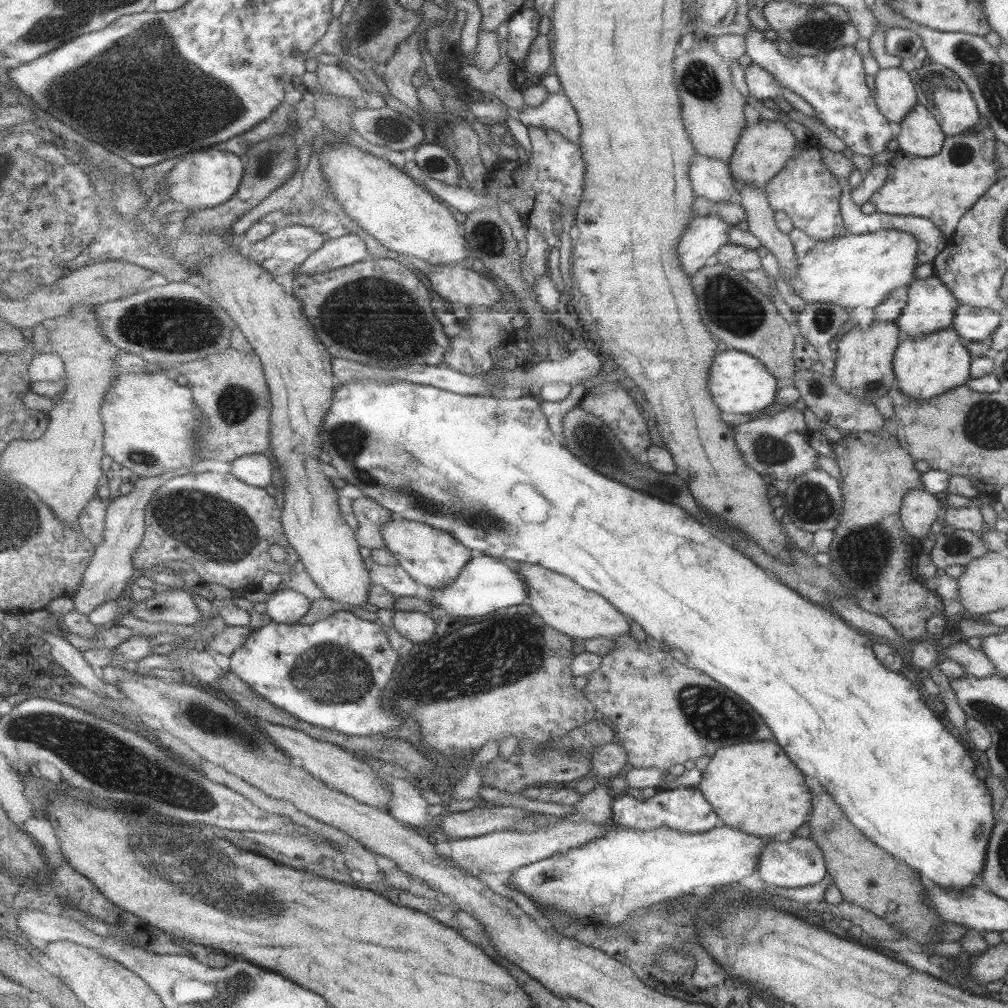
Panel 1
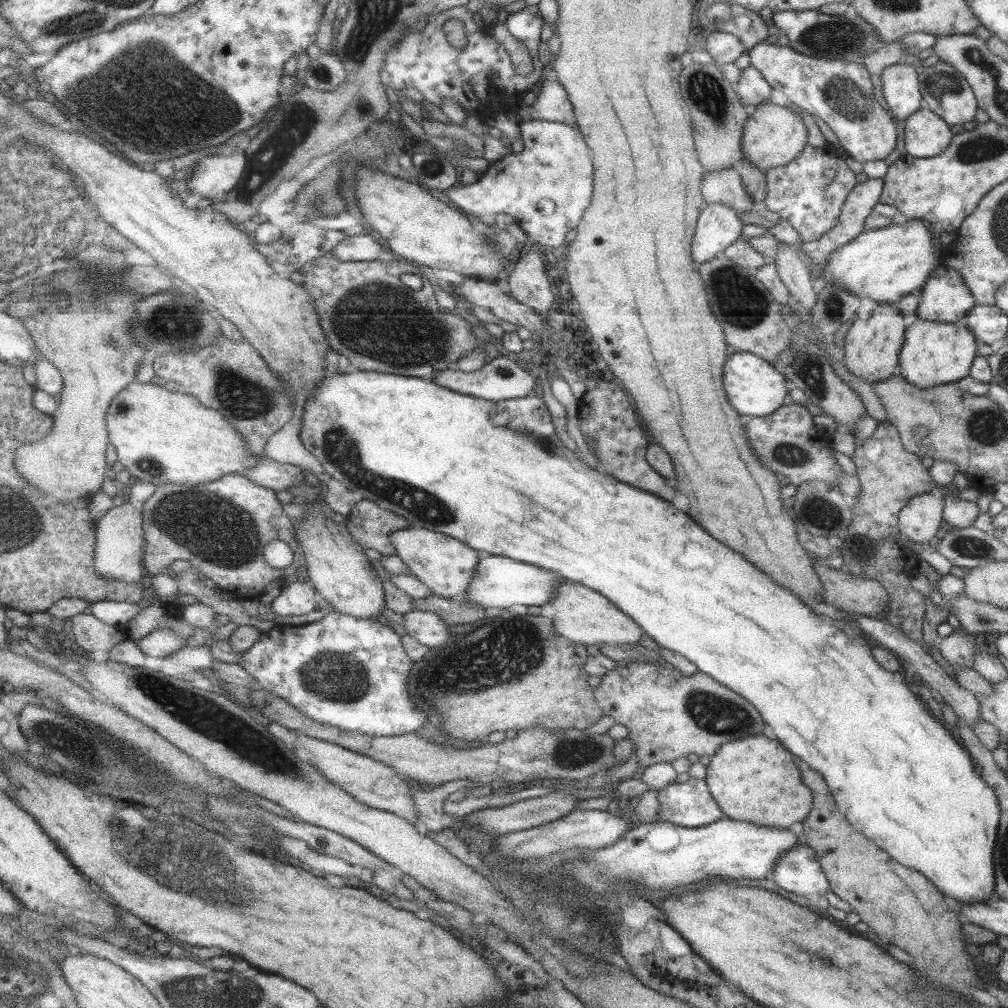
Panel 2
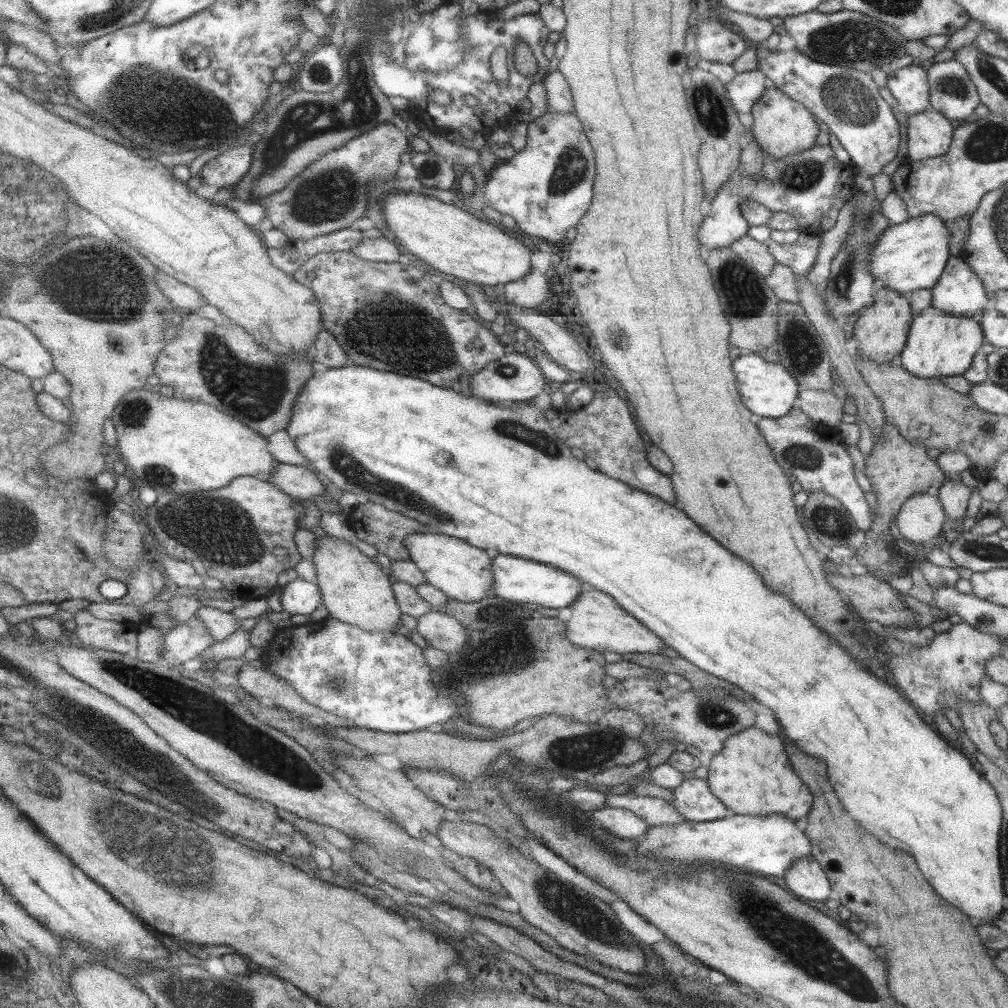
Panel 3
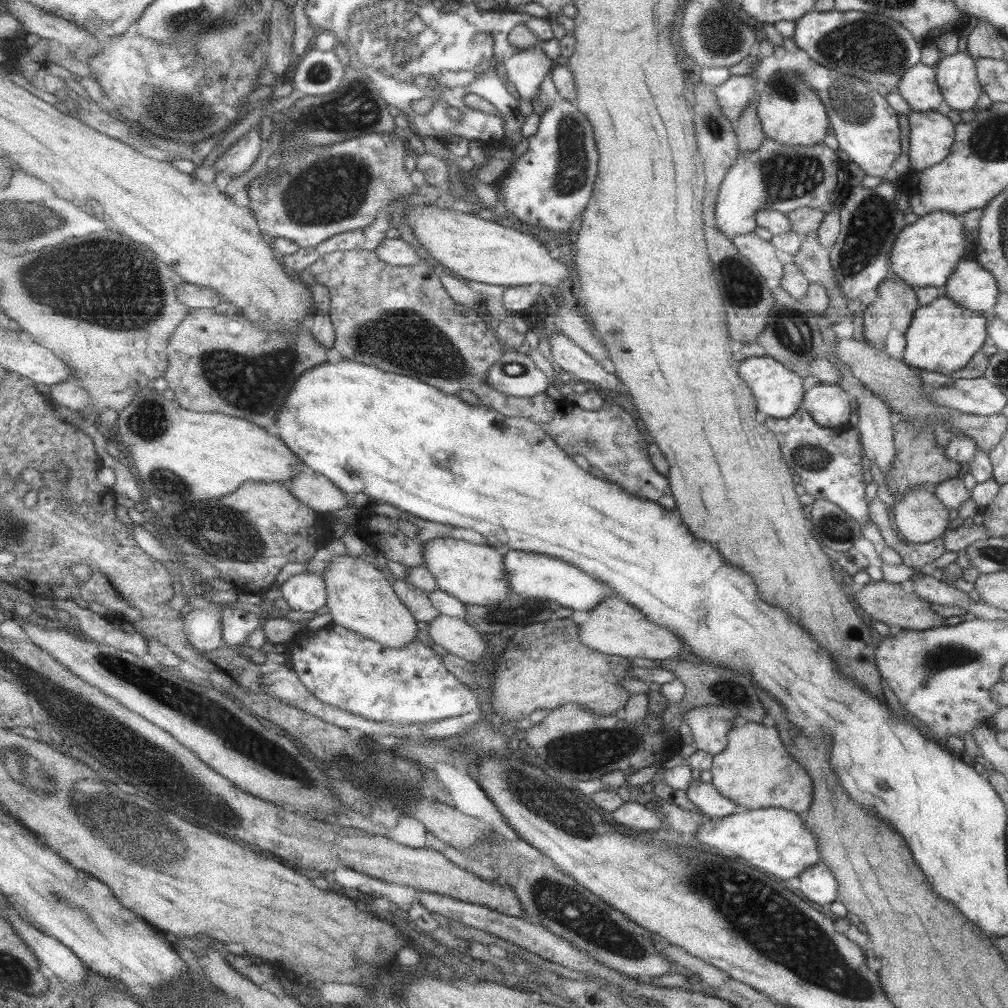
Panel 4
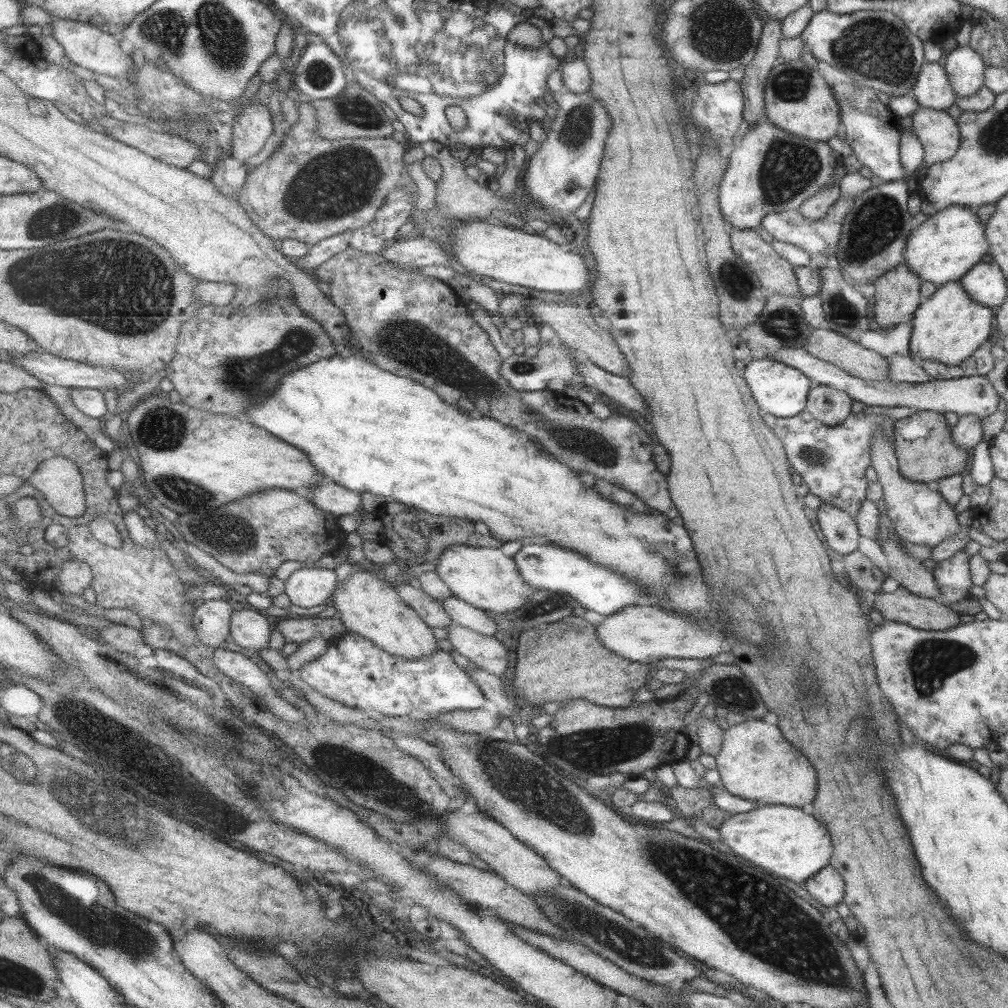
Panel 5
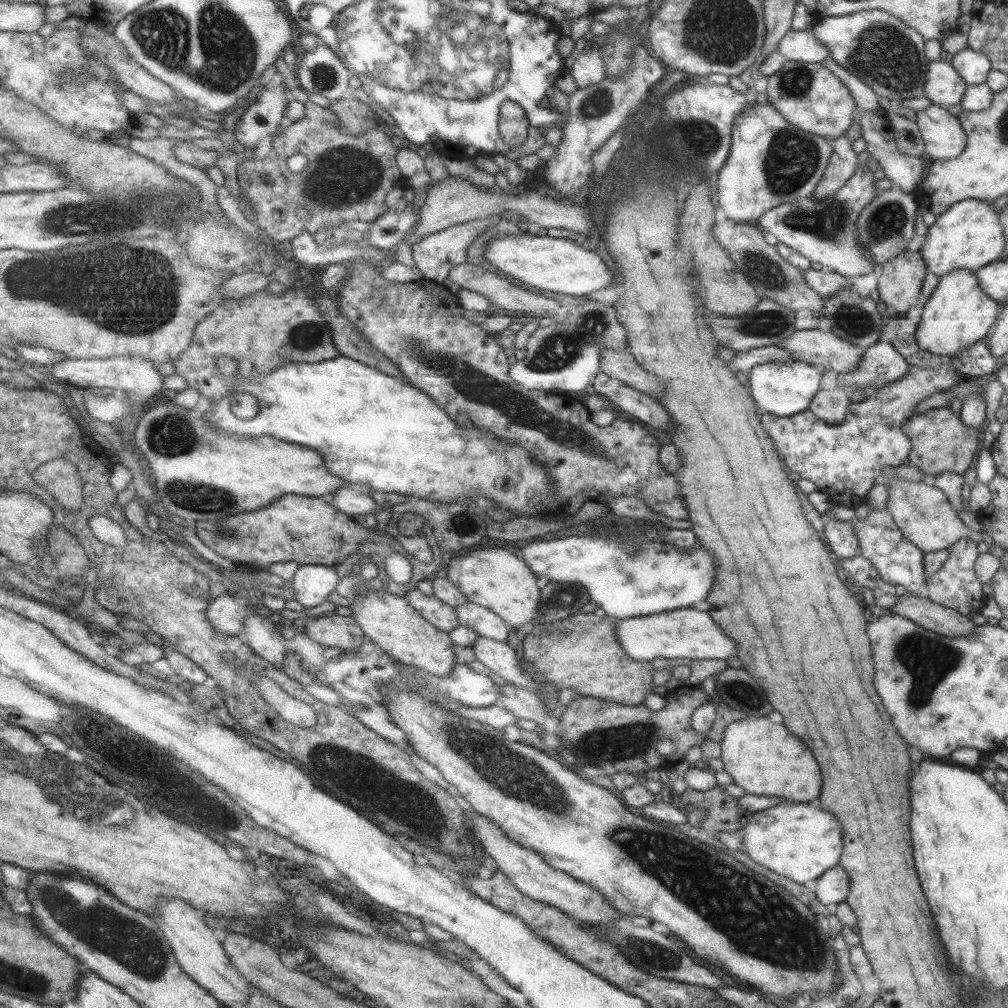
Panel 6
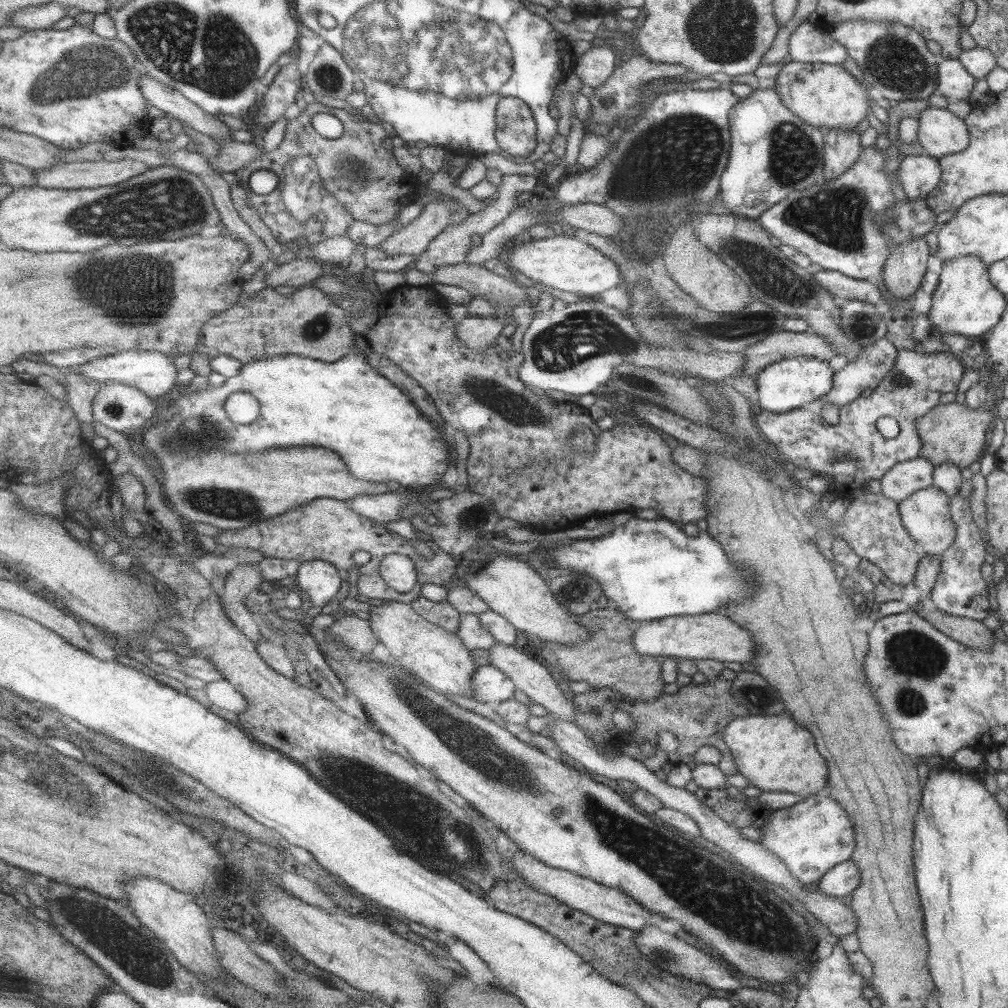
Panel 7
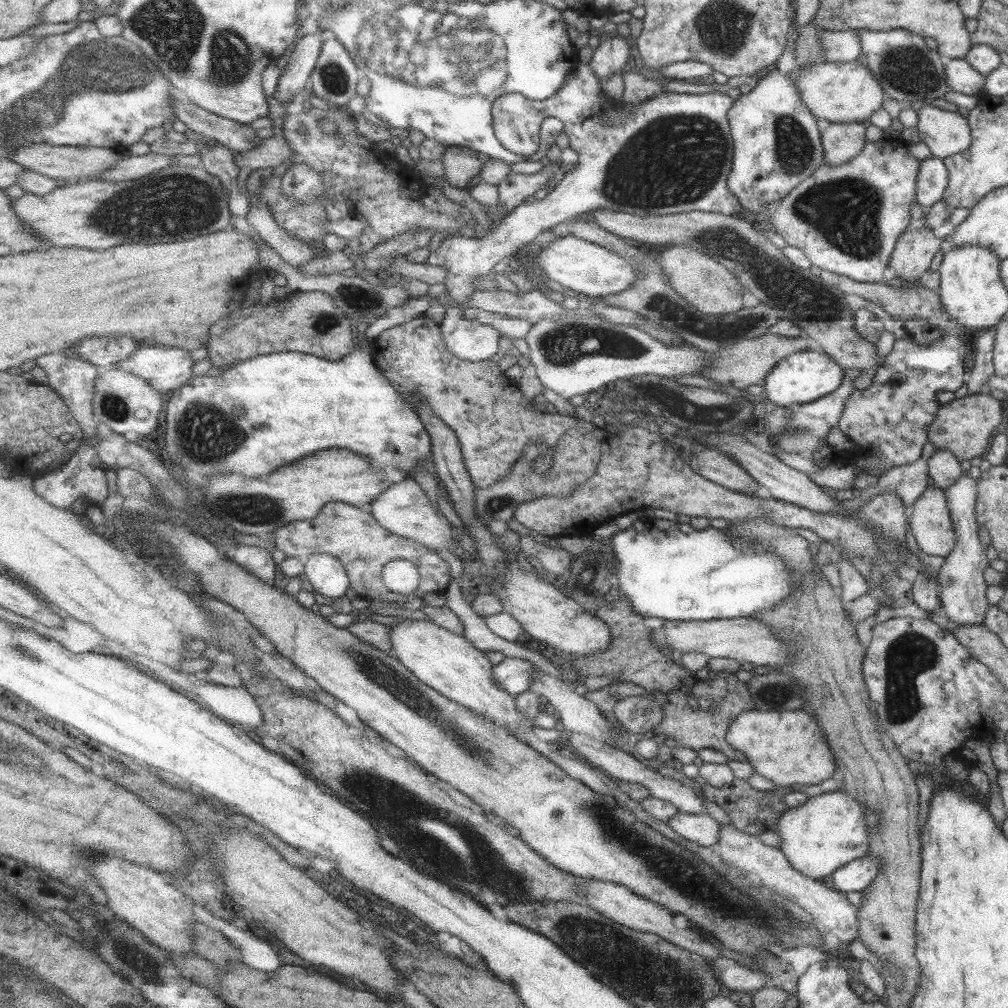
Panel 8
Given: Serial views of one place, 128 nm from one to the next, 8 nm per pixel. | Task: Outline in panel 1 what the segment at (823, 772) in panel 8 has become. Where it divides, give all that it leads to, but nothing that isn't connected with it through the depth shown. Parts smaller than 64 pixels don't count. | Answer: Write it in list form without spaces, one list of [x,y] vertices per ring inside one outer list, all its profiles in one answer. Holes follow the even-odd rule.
[[[770,740],[718,748],[697,786],[721,824],[754,836],[773,838],[784,830],[795,833],[808,820],[813,806],[805,775],[784,749]]]

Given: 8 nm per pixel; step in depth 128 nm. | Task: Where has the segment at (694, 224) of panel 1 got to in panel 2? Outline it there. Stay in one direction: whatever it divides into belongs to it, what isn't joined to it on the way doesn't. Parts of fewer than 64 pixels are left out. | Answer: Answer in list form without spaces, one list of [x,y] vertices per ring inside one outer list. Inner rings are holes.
[[[705,204],[692,239],[691,255],[696,269],[725,251],[734,241],[743,238],[743,226],[735,210],[723,204]]]

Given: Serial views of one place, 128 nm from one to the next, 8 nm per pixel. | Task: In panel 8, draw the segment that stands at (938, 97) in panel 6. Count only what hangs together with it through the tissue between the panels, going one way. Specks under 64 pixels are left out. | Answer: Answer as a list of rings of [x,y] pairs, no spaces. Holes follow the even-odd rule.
[[[965,59],[945,61],[948,88],[966,95],[978,95],[984,91],[987,76],[980,75]]]

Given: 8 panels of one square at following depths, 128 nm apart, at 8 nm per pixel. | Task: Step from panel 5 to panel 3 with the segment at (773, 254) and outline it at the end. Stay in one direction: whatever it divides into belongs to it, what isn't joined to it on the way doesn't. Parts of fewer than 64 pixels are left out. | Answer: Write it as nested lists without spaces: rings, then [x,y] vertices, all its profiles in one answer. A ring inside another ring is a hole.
[[[747,234],[735,240],[729,249],[740,256],[751,268],[762,276],[767,277],[777,263],[766,243],[758,242]]]

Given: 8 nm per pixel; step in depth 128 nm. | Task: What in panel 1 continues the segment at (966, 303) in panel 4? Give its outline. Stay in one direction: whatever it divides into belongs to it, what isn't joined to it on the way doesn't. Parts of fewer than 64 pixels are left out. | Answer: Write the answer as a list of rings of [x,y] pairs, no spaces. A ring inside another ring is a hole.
[[[933,274],[927,279],[915,279],[907,288],[907,295],[906,306],[902,309],[901,315],[895,320],[902,334],[906,334],[909,339],[920,339],[920,337],[938,332],[938,330],[951,327],[954,308],[960,304],[954,298],[950,289],[944,286],[936,275]]]

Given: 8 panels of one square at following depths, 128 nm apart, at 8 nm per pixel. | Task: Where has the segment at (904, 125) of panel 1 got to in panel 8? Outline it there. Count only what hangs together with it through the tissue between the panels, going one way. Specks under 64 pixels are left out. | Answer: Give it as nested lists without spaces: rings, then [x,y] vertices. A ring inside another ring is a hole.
[[[926,105],[918,115],[920,140],[929,146],[934,157],[945,159],[970,148],[971,129],[959,113]]]

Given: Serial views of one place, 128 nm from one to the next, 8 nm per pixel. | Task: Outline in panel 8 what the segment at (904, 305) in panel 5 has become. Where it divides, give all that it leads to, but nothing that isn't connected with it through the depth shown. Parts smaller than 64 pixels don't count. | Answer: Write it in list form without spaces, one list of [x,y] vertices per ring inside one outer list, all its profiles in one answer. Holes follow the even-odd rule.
[[[911,225],[904,231],[896,241],[889,262],[889,268],[896,272],[896,283],[900,280],[920,281],[932,266],[932,259],[940,250],[942,241],[927,226]]]

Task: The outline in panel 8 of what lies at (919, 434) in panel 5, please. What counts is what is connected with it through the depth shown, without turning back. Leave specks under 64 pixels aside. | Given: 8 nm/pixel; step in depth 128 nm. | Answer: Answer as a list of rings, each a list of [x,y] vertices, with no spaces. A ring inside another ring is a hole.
[[[988,392],[966,395],[961,399],[953,398],[945,405],[941,404],[935,412],[928,430],[928,441],[933,444],[935,451],[949,450],[960,461],[983,457],[997,433],[996,428],[1006,418],[1004,401],[992,397]]]

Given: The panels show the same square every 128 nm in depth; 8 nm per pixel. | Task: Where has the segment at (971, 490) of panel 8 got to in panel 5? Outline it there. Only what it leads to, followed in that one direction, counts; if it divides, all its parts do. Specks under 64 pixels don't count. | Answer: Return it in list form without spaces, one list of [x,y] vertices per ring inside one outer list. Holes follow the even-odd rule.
[[[966,547],[952,558],[937,564],[931,573],[938,583],[938,590],[942,597],[942,604],[958,604],[968,600],[972,586],[970,573],[970,557],[966,554]]]

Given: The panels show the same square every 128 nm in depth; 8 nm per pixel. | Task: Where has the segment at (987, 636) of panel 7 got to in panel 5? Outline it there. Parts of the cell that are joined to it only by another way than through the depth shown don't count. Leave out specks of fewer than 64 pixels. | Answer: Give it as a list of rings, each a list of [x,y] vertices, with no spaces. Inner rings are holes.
[[[899,587],[895,592],[878,591],[873,607],[882,613],[885,621],[903,622],[910,626],[926,630],[946,630],[960,624],[960,615],[949,606],[928,598],[911,594],[906,588]]]

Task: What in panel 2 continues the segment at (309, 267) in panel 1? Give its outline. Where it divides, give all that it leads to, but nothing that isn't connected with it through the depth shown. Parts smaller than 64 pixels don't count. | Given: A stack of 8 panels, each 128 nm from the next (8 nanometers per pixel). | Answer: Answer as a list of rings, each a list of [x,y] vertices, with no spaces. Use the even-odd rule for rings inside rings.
[[[361,234],[345,238],[336,248],[331,250],[340,260],[346,262],[373,261],[387,258],[382,244],[374,235]]]

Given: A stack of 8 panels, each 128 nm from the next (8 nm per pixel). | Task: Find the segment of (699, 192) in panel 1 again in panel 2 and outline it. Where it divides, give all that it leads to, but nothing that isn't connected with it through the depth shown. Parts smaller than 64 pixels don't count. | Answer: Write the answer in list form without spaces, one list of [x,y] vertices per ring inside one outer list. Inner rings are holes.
[[[738,167],[705,171],[702,180],[702,199],[705,204],[723,204],[738,213],[762,205],[750,199],[744,189]]]

